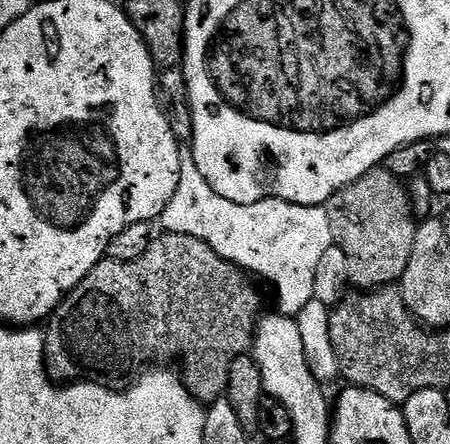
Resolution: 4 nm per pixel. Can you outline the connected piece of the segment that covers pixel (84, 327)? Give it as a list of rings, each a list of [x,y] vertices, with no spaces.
[[[164,233],[161,236],[161,239],[160,236],[153,238],[150,249],[146,249],[146,253],[142,253],[142,257],[138,257],[138,261],[114,261],[107,257],[101,259],[98,265],[94,265],[94,269],[90,269],[87,277],[48,316],[46,326],[43,328],[43,366],[48,379],[60,385],[67,385],[75,381],[78,383],[93,383],[96,387],[104,387],[106,391],[122,391],[137,378],[138,373],[151,368],[153,365],[171,364],[168,362],[173,359],[174,362],[180,363],[180,367],[178,366],[180,382],[183,383],[185,390],[192,395],[197,403],[211,405],[227,392],[230,365],[234,365],[234,361],[240,355],[249,354],[253,342],[253,332],[258,322],[256,295],[252,292],[251,285],[247,283],[249,280],[231,263],[226,263],[217,255],[213,255],[212,250],[202,241],[185,235]]]

